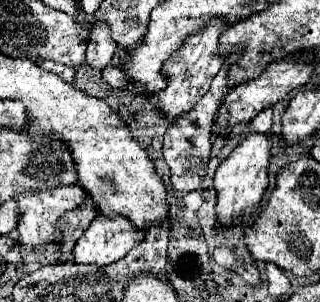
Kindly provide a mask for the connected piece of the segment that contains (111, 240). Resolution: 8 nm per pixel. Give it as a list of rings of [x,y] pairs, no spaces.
[[[97,216],[73,248],[75,264],[95,264],[107,266],[121,260],[131,248],[135,248],[145,238],[143,230],[133,228],[123,216],[107,218]]]

